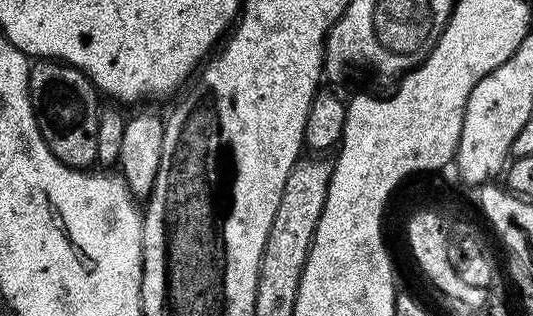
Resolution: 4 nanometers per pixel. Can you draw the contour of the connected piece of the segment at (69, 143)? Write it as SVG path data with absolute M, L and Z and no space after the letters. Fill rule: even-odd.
M39 60L31 66L29 76L31 107L39 125L41 136L57 156L67 166L91 168L98 156L98 124L101 111L100 91L81 71L65 62Z

